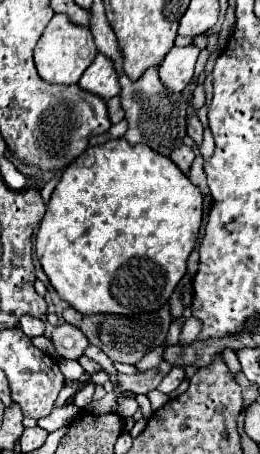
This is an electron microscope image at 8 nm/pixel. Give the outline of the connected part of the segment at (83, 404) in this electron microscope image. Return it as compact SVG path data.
M87 384L83 390L79 390L75 396L73 396L73 404L77 408L87 408L91 402L93 402L93 390L95 386L93 384Z

